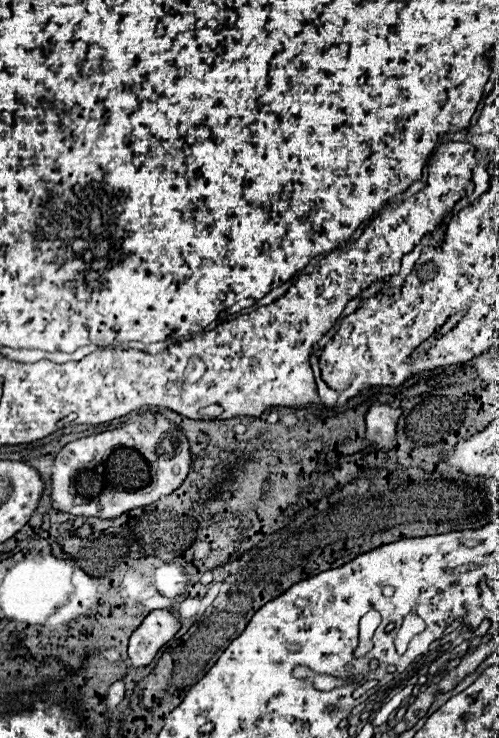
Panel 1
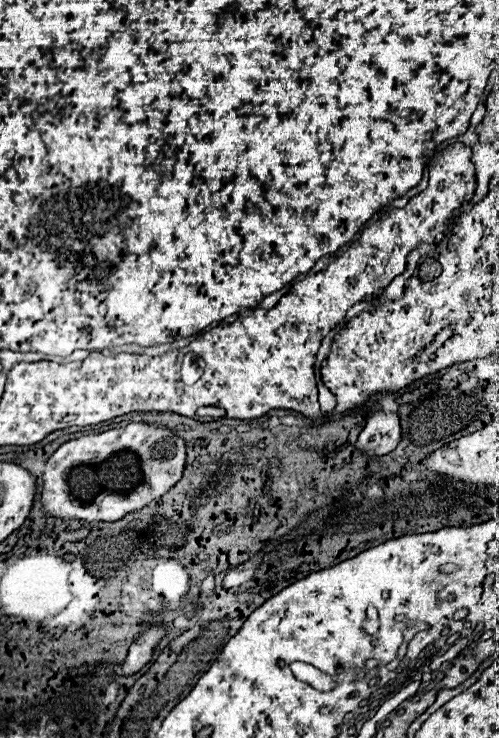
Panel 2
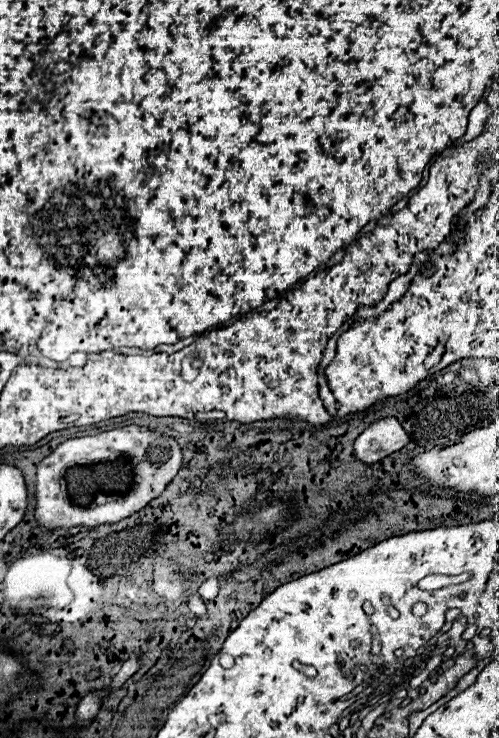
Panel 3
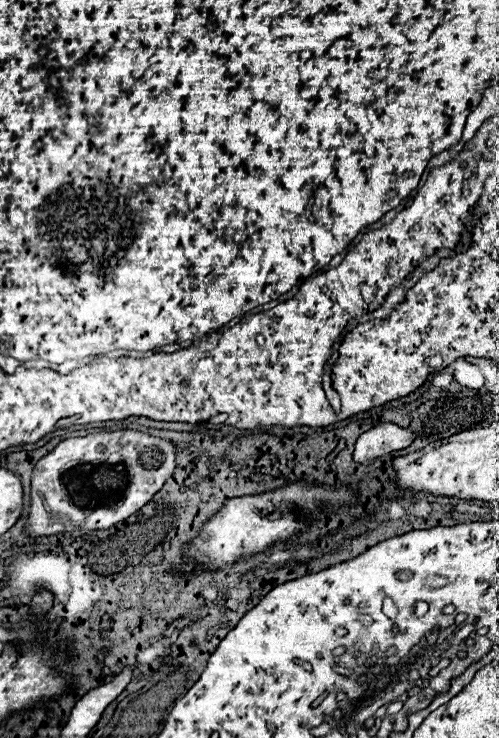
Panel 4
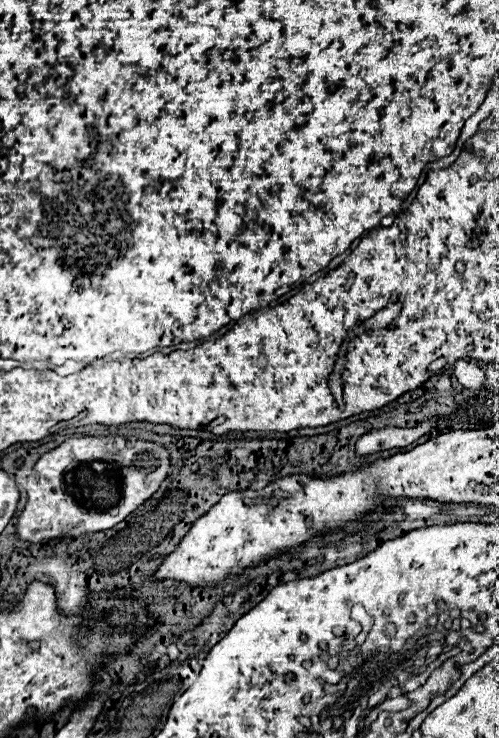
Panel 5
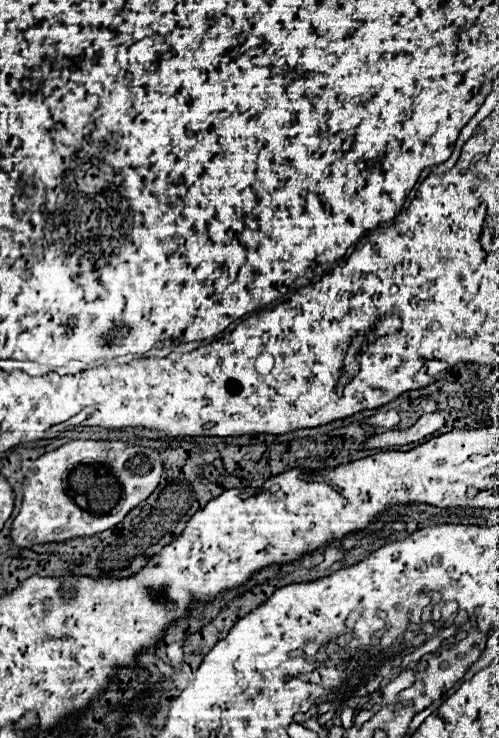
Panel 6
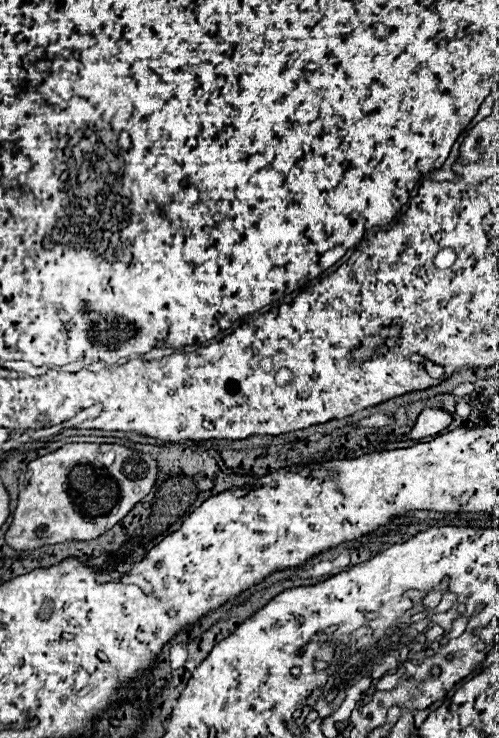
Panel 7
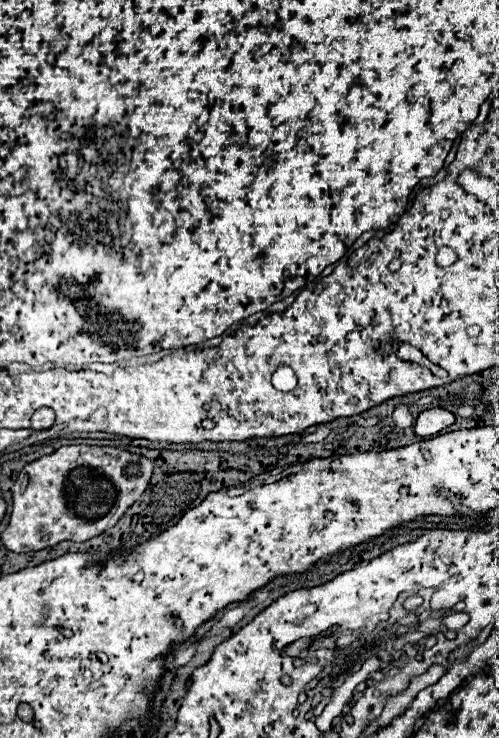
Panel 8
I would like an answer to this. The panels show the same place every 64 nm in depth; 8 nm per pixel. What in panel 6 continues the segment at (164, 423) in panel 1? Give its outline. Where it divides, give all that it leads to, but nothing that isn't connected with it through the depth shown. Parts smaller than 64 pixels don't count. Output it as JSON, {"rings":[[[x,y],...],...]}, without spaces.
{"rings":[[[70,440],[64,446],[46,452],[34,460],[32,472],[24,482],[24,498],[18,516],[12,522],[10,540],[14,546],[32,548],[46,542],[64,542],[70,538],[96,536],[108,528],[114,528],[124,516],[146,500],[162,478],[160,452],[142,446],[128,446],[126,442],[96,442],[96,440]]]}

